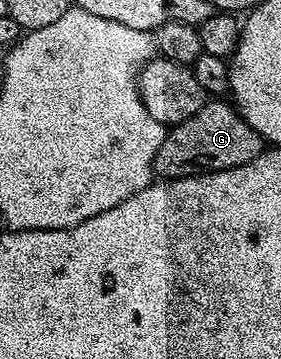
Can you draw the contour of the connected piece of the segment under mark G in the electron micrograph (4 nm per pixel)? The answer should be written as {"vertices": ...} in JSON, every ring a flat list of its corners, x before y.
{"vertices":[[210,99,184,123,169,126,160,151,156,151,154,172,159,178,193,177,196,173,215,173,221,169,252,163,264,151,260,134,252,131,238,110,226,99]]}

